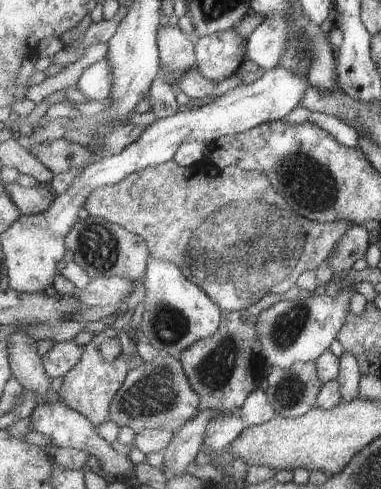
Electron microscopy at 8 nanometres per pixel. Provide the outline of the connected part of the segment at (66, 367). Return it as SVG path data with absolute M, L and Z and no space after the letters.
M74 339L65 342L54 343L52 348L42 356L44 368L49 377L65 377L79 364L83 358L83 346L77 344Z

